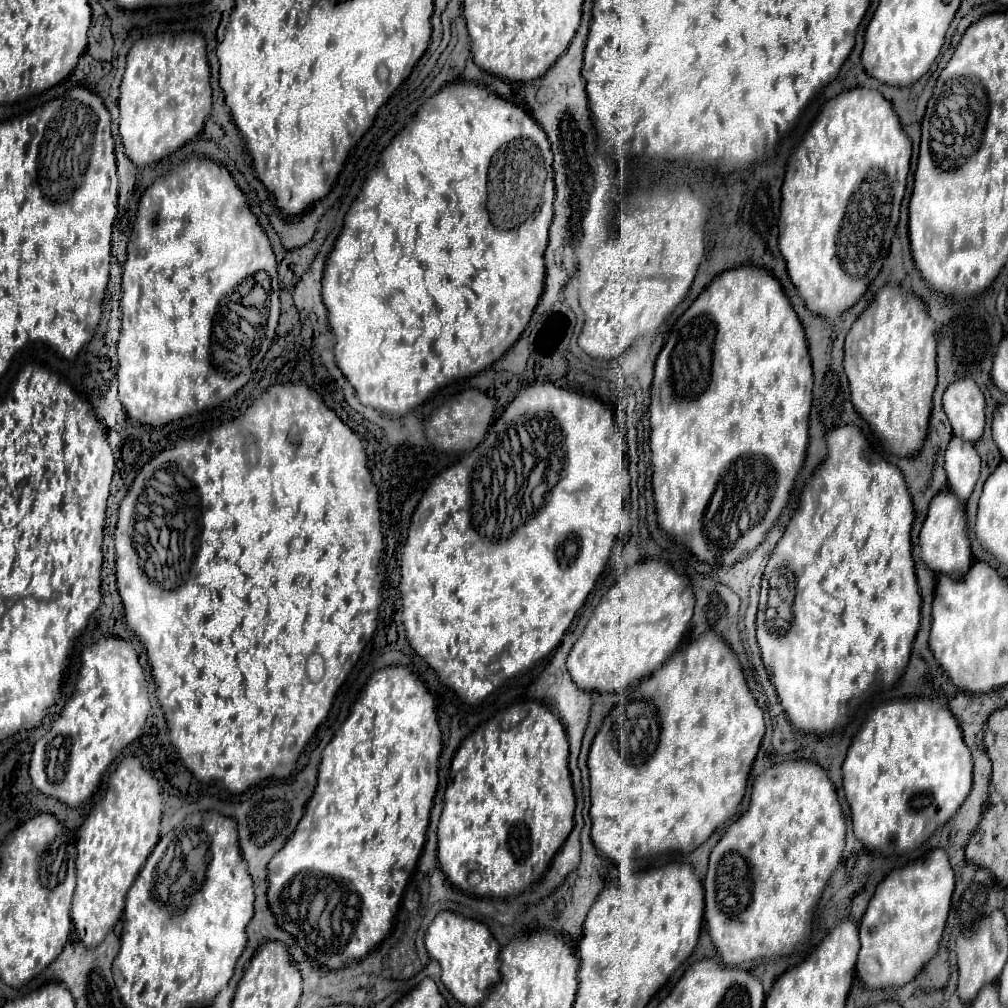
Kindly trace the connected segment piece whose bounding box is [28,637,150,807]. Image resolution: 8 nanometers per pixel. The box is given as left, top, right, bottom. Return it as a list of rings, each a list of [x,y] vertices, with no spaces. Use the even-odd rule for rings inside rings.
[[[104,637],[84,647],[74,693],[64,703],[48,733],[32,749],[28,769],[32,785],[70,807],[84,803],[96,791],[104,771],[118,753],[140,737],[148,713],[148,683],[132,643],[120,637]],[[46,755],[66,755],[66,767],[62,767],[58,775],[50,775]]]

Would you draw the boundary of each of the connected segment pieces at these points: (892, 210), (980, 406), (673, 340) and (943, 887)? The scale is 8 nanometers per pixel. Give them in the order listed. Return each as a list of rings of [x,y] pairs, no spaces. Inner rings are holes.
[[[854,87],[848,91],[842,91],[840,95],[836,95],[834,99],[830,99],[828,103],[824,103],[816,125],[810,129],[810,133],[804,137],[804,141],[792,151],[788,163],[786,163],[786,173],[784,173],[784,183],[782,183],[782,207],[780,207],[780,235],[778,235],[778,247],[782,257],[786,259],[786,269],[788,275],[792,279],[792,283],[796,285],[800,297],[804,299],[806,307],[822,317],[838,317],[842,315],[848,307],[852,307],[862,293],[866,291],[866,287],[870,285],[870,281],[878,275],[882,261],[888,253],[890,241],[894,237],[896,231],[896,223],[898,223],[898,215],[900,215],[900,203],[904,197],[904,189],[906,189],[906,177],[908,177],[908,169],[910,169],[910,155],[912,155],[912,141],[906,137],[900,119],[896,115],[896,111],[892,109],[892,103],[888,99],[884,99],[878,91],[872,91],[868,87]]]
[[[970,377],[950,383],[942,399],[942,407],[950,419],[954,435],[970,443],[974,443],[984,431],[984,405],[984,393]]]
[[[742,265],[714,277],[714,281],[698,295],[686,313],[674,323],[666,345],[662,347],[650,389],[650,449],[652,449],[652,487],[658,513],[658,525],[676,541],[688,545],[692,553],[710,565],[734,565],[738,559],[754,551],[766,537],[768,529],[780,517],[788,503],[790,489],[802,469],[808,447],[808,417],[812,407],[812,367],[804,339],[804,329],[794,313],[780,283],[762,267]]]
[[[944,849],[930,851],[924,859],[918,859],[902,869],[890,871],[876,887],[874,897],[868,903],[868,909],[860,921],[860,953],[858,953],[858,965],[856,973],[864,981],[868,989],[880,989],[880,987],[900,987],[908,981],[912,981],[922,967],[934,957],[938,951],[938,941],[944,931],[944,923],[950,911],[950,899],[954,891],[954,871],[948,863],[948,855]]]

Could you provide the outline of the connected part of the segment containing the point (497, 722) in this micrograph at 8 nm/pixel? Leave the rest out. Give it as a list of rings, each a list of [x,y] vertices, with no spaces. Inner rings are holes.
[[[526,701],[526,707],[524,705],[512,705],[506,711],[502,711],[500,715],[496,715],[494,719],[482,723],[474,731],[472,737],[464,739],[462,745],[458,747],[454,759],[452,759],[450,783],[448,783],[446,793],[444,793],[444,809],[442,809],[442,817],[440,817],[440,825],[438,825],[438,863],[440,863],[446,879],[470,895],[508,897],[508,895],[520,893],[528,885],[532,885],[536,879],[540,879],[542,871],[550,865],[552,857],[566,841],[568,833],[572,831],[572,813],[574,813],[574,793],[572,793],[572,781],[570,781],[570,771],[568,771],[568,739],[566,739],[566,731],[562,727],[562,721],[552,713],[550,707],[546,707],[538,701]],[[512,849],[522,849],[522,863],[514,857]]]

